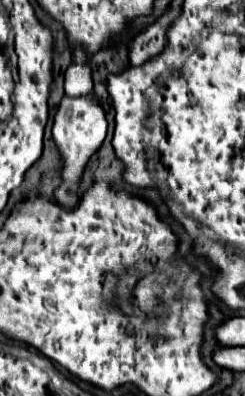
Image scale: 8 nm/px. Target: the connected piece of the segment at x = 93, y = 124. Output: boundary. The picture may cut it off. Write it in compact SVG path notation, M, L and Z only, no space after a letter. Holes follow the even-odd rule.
M86 93L80 97L64 97L56 117L54 117L54 127L52 127L52 139L58 147L60 163L62 163L62 183L58 189L54 189L54 201L60 203L62 207L74 207L78 203L78 183L82 179L82 173L90 161L90 157L100 149L104 137L106 137L106 115L104 109L100 107L98 101L94 101L94 93ZM72 109L70 117L66 117L66 111Z

